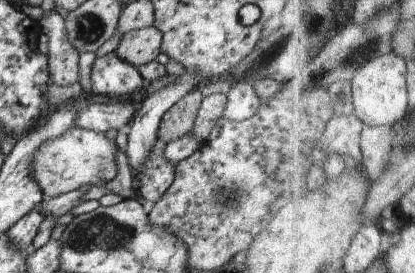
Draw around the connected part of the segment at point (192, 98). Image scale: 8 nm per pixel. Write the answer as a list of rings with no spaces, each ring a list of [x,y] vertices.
[[[197,90],[189,91],[181,97],[162,116],[157,137],[162,141],[171,142],[189,134],[194,127],[202,100],[202,92]]]

